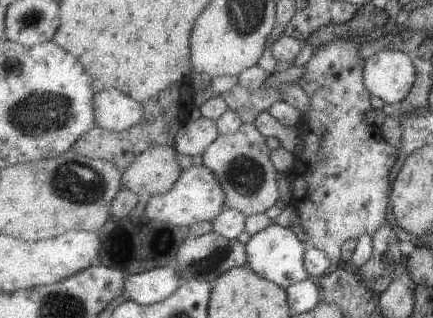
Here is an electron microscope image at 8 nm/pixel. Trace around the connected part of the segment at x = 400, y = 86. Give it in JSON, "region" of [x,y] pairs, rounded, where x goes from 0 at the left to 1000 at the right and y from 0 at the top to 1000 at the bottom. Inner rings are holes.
{"region":[[[885,157],[845,186],[841,258],[852,286],[908,336],[949,292],[963,211],[954,173],[931,160]]]}

